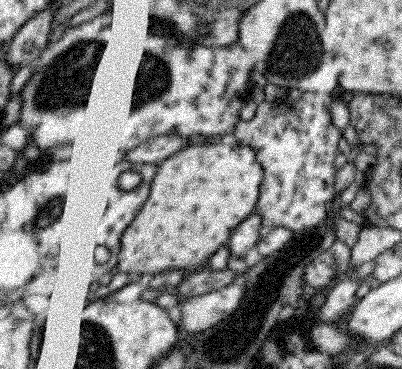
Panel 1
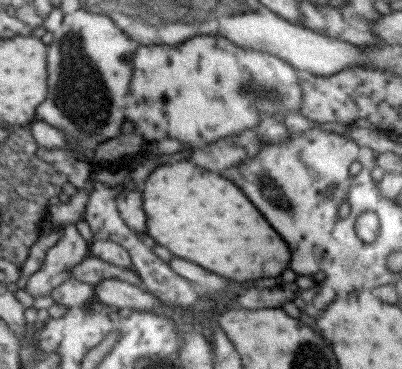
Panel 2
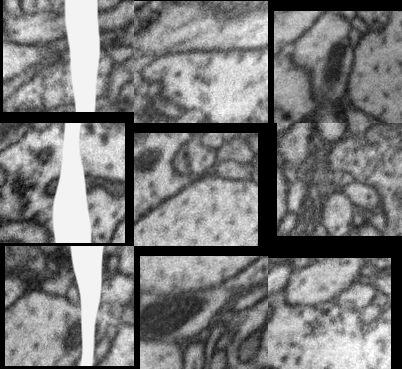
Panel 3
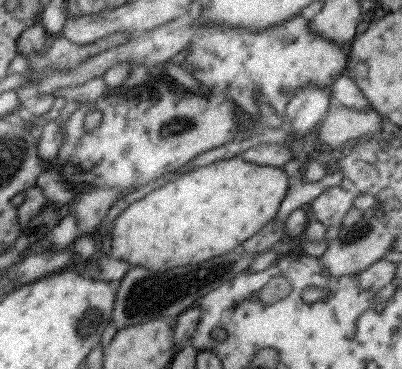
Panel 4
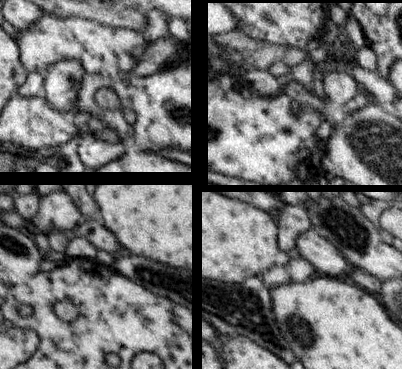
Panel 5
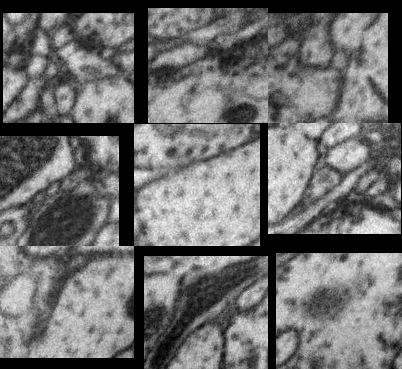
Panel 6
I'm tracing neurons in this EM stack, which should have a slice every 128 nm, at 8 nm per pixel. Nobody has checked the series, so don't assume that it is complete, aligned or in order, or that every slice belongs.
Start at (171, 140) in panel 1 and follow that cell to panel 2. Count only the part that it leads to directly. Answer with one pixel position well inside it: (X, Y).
(228, 153)

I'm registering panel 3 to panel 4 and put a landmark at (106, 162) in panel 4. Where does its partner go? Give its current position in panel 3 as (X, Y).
(90, 171)

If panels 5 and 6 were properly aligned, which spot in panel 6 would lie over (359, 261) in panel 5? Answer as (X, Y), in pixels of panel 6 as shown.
(57, 251)

